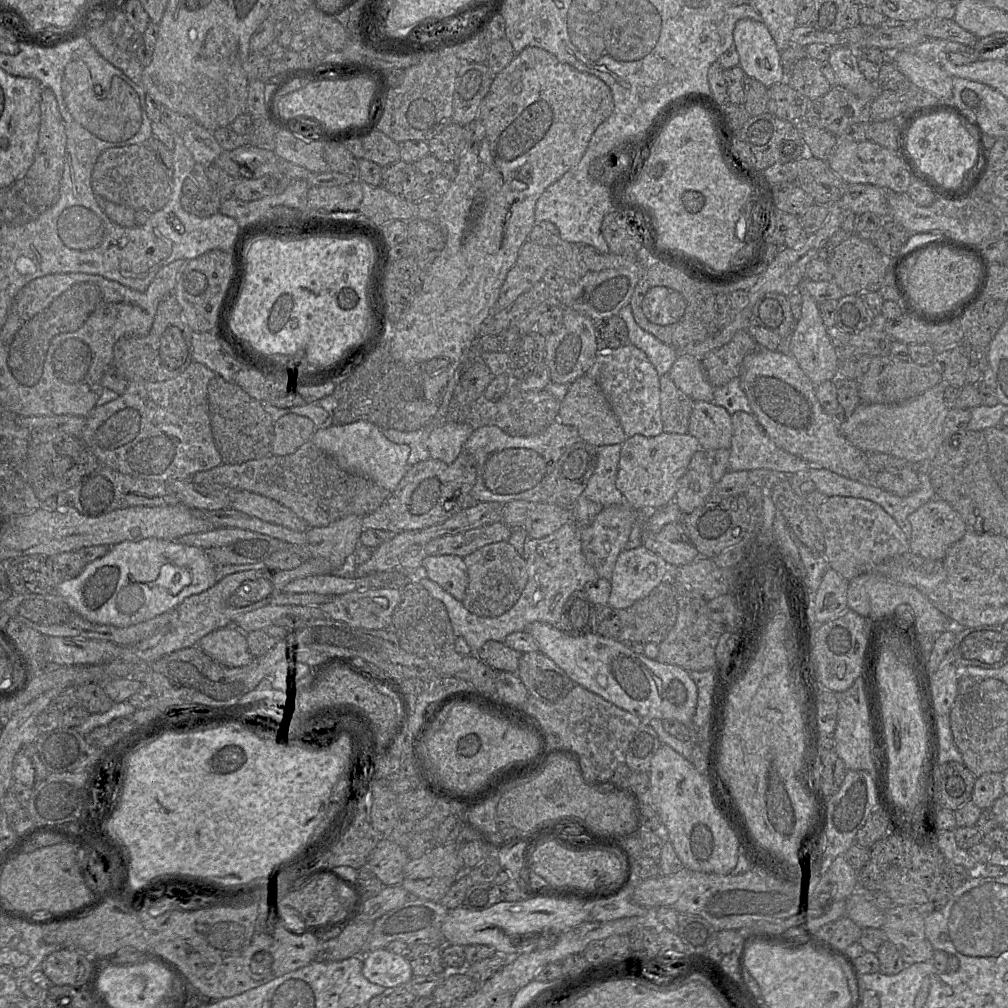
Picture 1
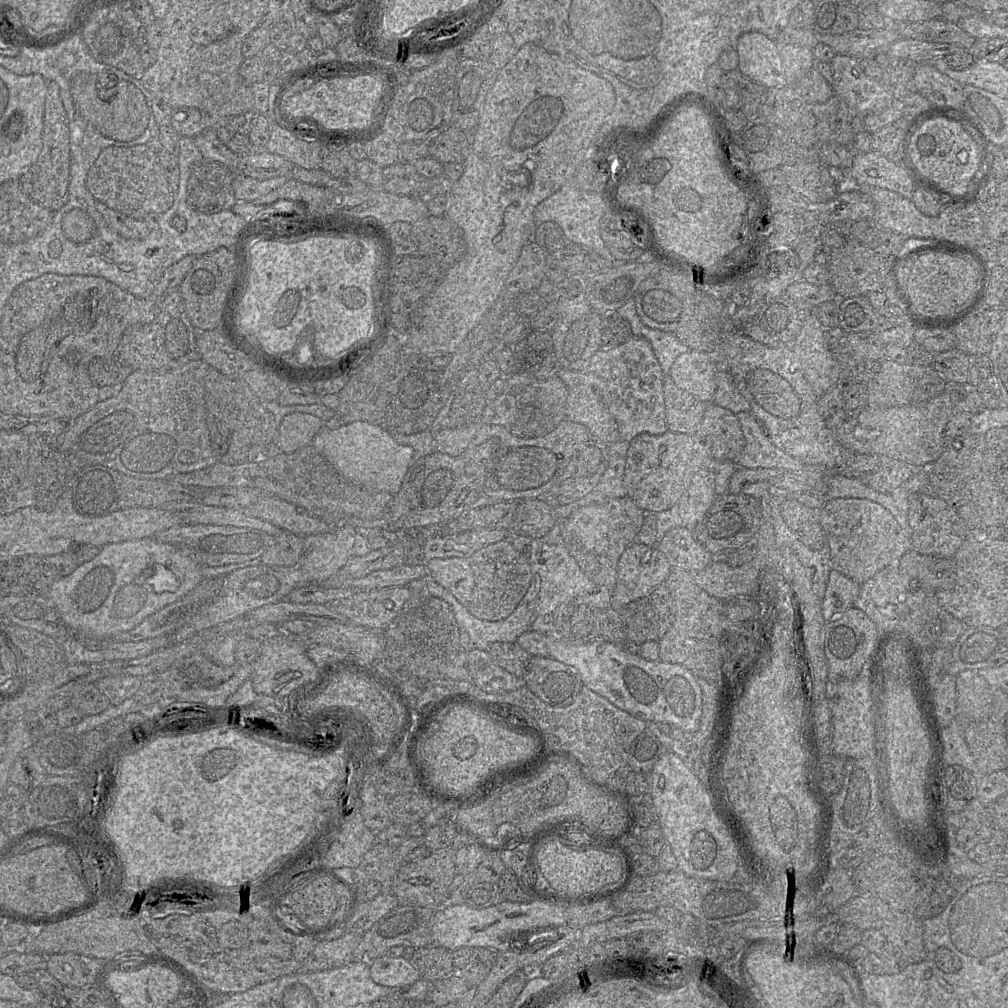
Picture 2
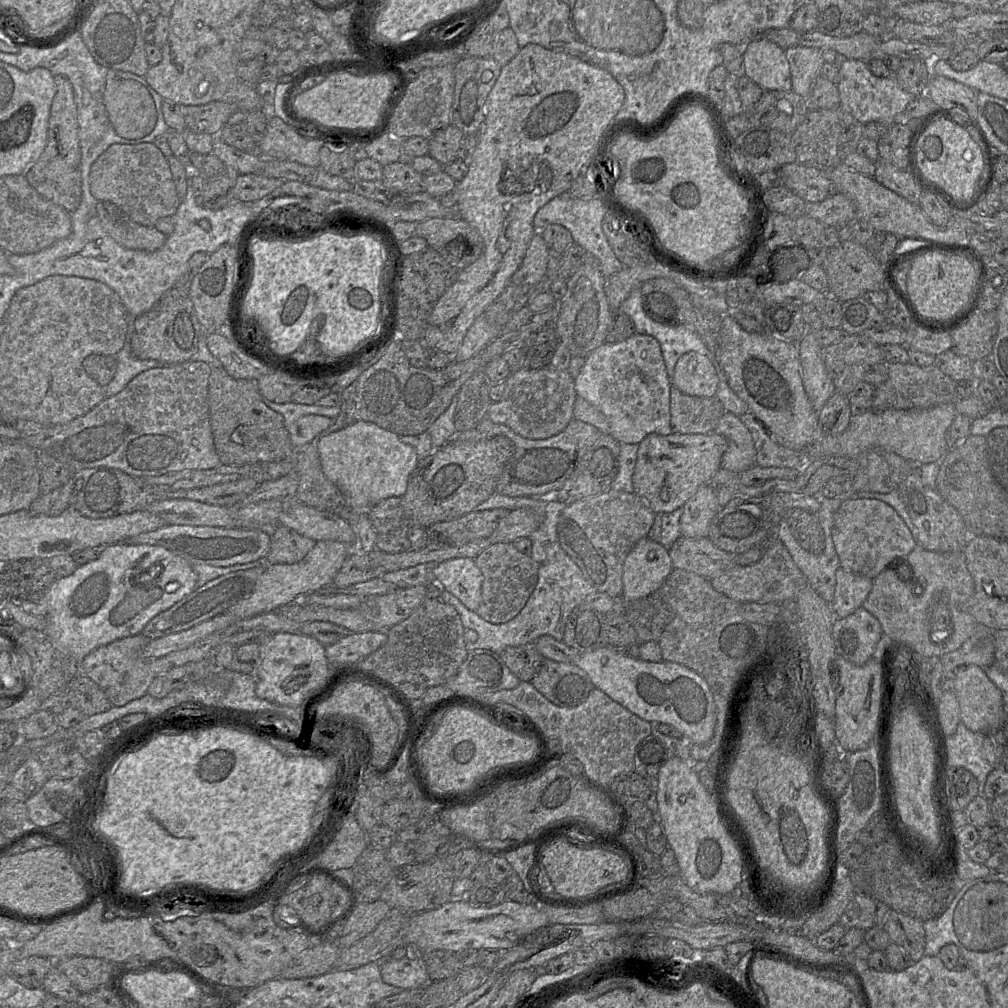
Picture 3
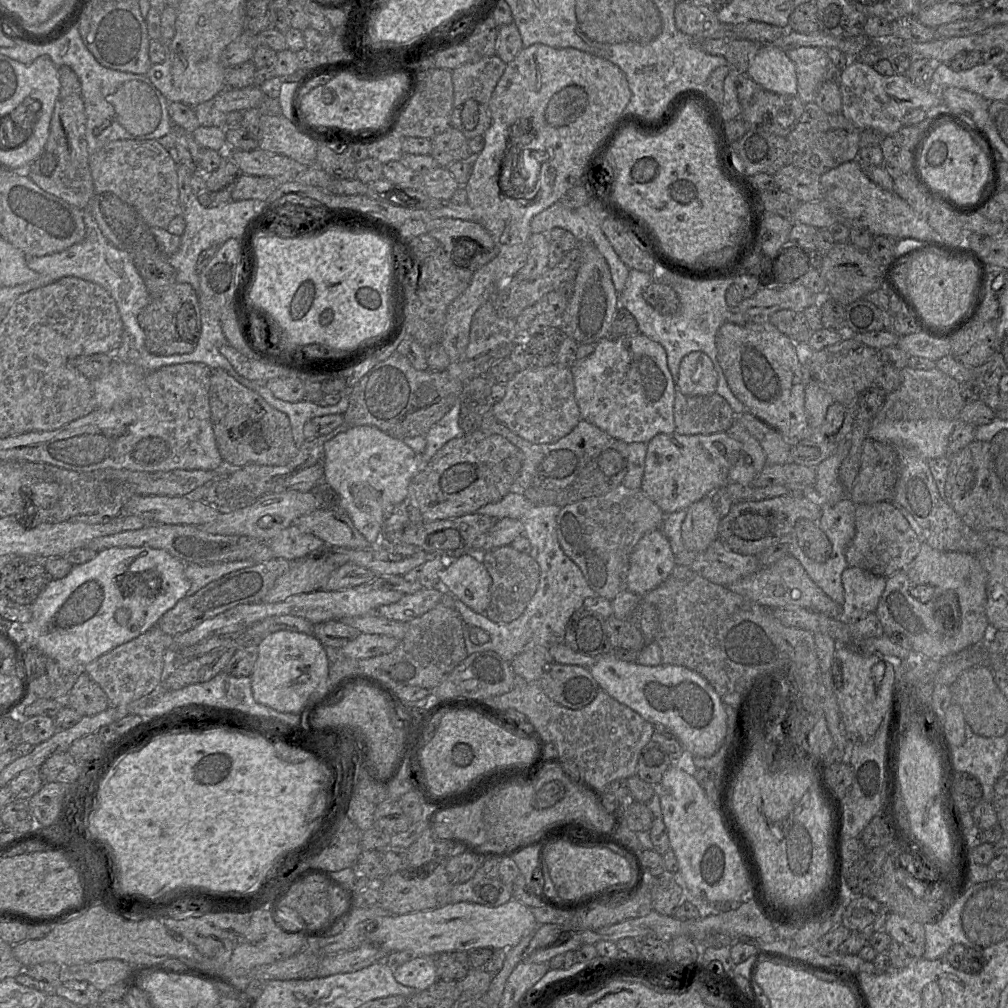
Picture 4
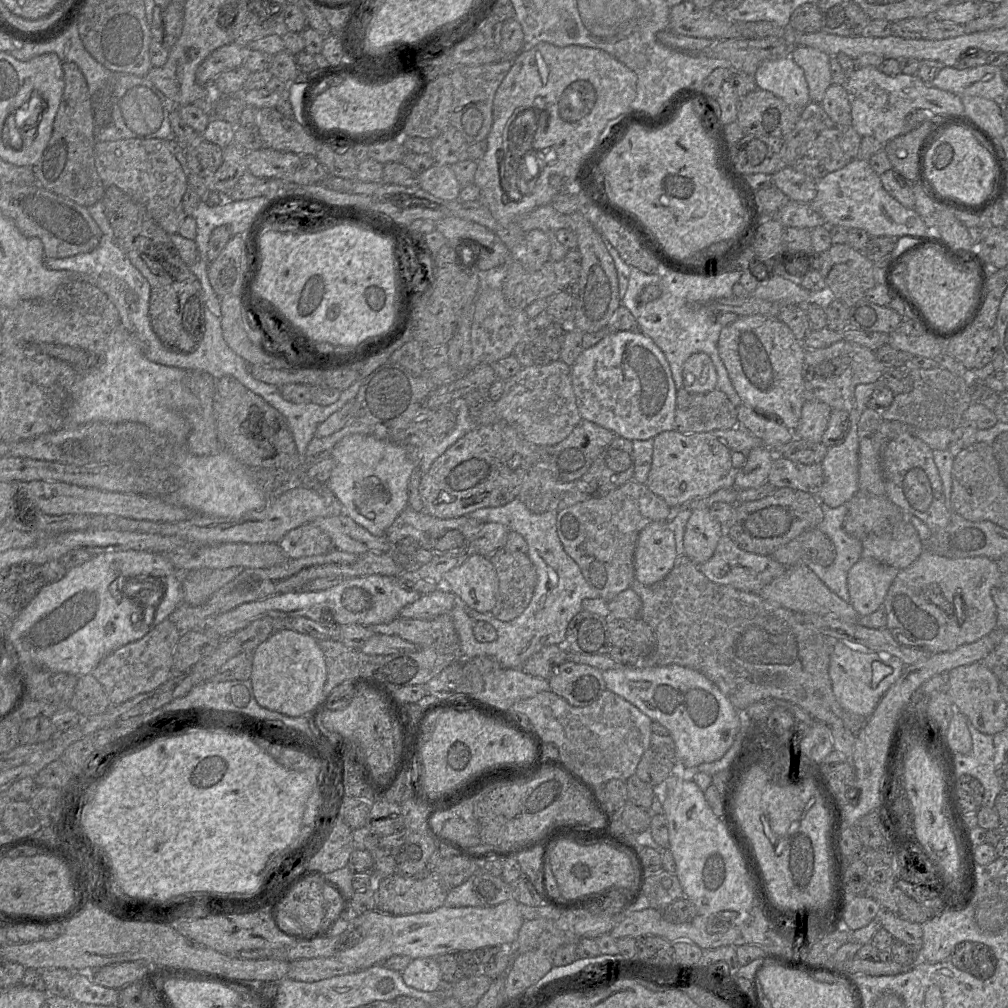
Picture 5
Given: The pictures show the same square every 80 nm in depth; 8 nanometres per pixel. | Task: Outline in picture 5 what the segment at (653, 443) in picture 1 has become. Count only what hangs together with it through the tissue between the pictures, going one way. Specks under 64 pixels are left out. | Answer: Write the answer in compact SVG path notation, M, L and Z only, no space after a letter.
M739 426L690 434L683 434L676 429L664 431L654 438L652 465L645 484L670 508L686 507L686 504L694 499L706 497L720 489L734 487L735 477L745 465L750 451L760 445L763 444L759 438Z

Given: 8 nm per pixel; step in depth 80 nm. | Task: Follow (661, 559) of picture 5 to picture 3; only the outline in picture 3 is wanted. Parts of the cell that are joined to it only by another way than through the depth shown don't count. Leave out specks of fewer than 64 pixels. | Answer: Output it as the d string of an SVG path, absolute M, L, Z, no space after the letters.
M647 536L641 538L623 563L621 600L632 602L656 592L672 569L668 550Z

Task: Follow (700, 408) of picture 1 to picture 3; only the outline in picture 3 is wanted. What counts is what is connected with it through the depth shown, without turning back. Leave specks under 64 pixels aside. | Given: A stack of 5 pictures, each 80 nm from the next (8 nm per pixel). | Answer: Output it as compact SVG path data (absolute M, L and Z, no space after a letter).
M725 412L713 432L727 440L727 449L721 459L721 468L741 473L755 464L754 441L739 416Z

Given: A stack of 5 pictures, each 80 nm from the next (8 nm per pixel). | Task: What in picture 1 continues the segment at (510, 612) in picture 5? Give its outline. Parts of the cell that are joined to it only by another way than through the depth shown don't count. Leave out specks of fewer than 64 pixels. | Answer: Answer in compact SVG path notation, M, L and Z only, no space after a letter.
M508 542L485 545L463 558L468 572L468 586L462 601L471 613L482 617L507 616L517 604L528 580L526 560Z

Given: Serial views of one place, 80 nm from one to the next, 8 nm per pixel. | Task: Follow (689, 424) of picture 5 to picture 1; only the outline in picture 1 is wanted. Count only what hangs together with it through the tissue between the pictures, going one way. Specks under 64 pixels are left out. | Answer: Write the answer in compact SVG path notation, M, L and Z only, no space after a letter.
M669 374L660 376L660 400L663 431L688 433L694 400L675 385Z

